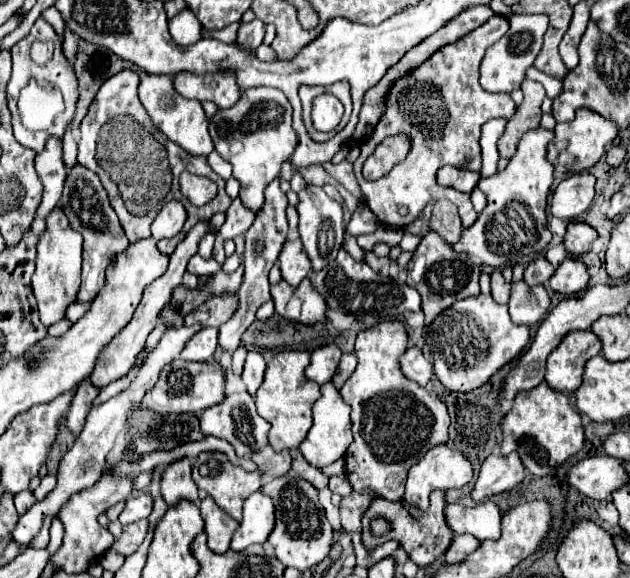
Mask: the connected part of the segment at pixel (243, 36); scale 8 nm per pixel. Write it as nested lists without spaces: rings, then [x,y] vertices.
[[[254,18],[248,24],[240,24],[238,28],[238,44],[246,46],[246,48],[258,48],[262,44],[264,38],[264,22]]]

